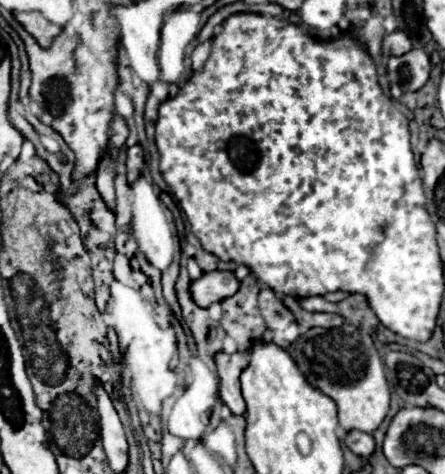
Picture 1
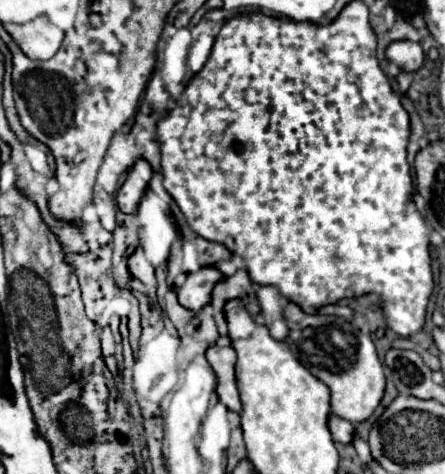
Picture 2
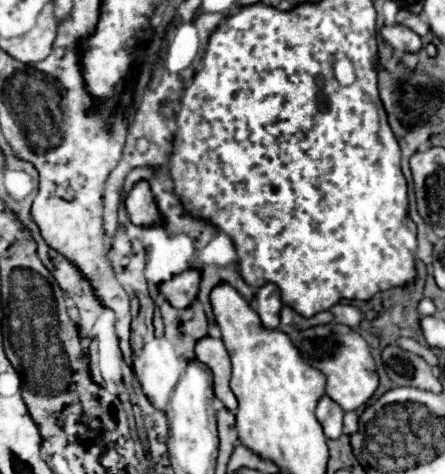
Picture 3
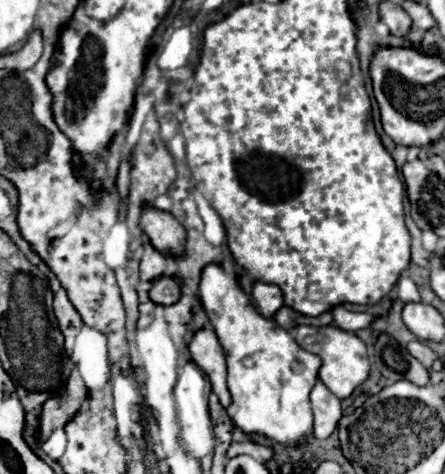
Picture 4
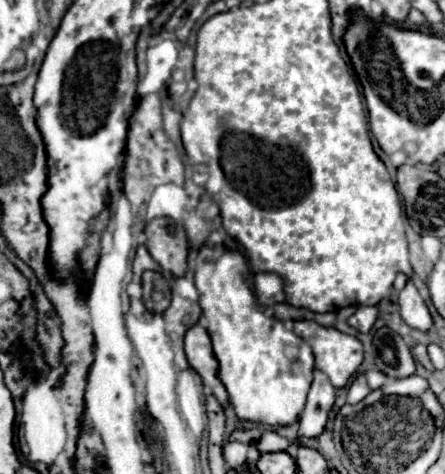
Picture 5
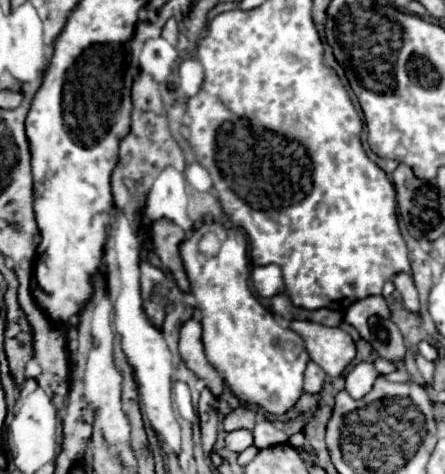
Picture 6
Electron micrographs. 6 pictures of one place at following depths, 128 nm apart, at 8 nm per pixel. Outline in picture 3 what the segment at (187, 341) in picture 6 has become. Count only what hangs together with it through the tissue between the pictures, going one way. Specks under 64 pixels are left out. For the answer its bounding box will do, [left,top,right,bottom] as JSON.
[196,336,238,410]

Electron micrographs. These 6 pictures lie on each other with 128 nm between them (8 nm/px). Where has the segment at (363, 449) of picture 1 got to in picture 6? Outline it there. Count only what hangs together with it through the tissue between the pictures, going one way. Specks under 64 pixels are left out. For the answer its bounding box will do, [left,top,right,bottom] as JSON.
[304,362,324,394]

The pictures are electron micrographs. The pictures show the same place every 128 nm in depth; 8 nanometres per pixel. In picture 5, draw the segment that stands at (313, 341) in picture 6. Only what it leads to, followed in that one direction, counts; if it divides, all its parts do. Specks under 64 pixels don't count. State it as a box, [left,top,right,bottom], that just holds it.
[294,320,364,388]

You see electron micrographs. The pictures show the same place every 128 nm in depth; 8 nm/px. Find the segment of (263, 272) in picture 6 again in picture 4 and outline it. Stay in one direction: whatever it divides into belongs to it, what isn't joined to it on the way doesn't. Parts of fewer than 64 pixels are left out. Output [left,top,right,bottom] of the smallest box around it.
[252,282,284,316]

